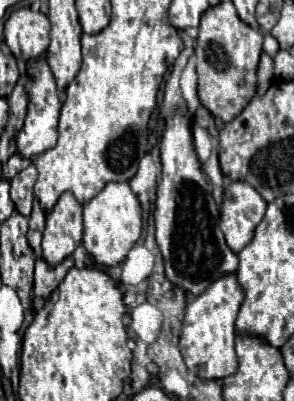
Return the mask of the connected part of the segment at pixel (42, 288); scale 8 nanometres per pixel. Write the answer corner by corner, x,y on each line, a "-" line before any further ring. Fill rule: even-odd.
71,256
65,258
63,262
59,262
53,268
43,258
37,258
35,260
35,286
33,286
35,296
47,298
59,286
59,282
63,280
63,276
67,274
67,270
71,266
73,266
73,258

